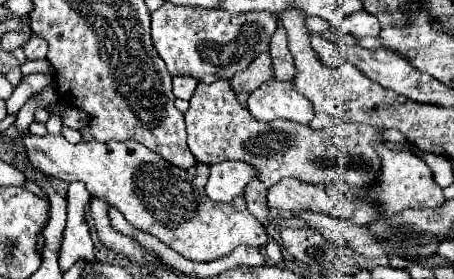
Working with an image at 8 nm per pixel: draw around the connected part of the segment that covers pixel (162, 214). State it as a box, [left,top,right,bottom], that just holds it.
[23,134,269,262]

